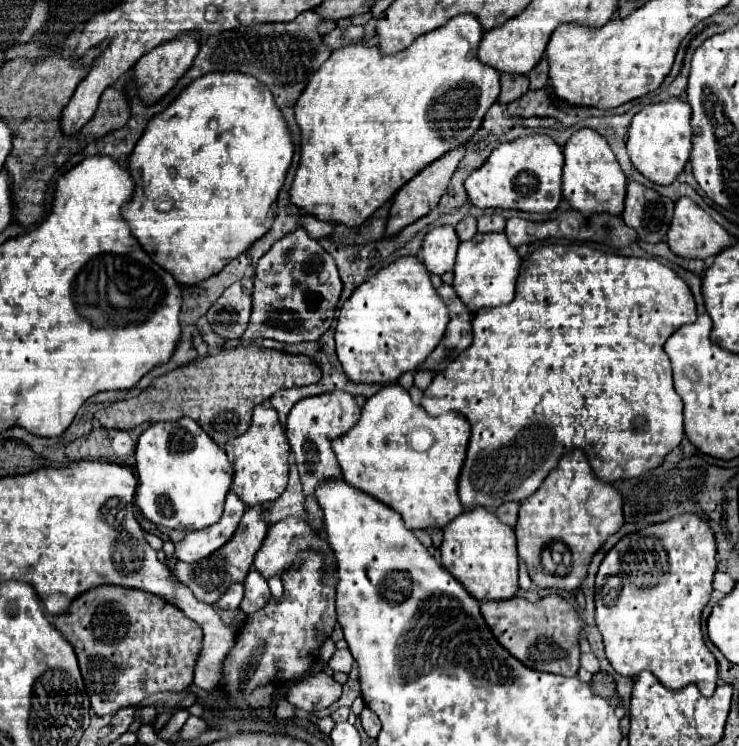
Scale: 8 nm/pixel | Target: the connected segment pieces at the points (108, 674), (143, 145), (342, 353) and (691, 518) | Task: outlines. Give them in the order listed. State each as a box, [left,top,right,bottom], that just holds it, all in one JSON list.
[[55,585,203,717],[123,73,295,285],[335,255,449,383],[595,513,717,697]]

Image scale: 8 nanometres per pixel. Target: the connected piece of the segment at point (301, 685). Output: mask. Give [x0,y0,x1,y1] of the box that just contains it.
[285,673,341,713]

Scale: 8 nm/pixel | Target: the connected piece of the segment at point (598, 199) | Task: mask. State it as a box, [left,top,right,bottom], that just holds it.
[563,129,627,215]

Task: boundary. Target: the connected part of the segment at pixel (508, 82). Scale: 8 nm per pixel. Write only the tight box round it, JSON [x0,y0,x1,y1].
[499,73,529,103]

